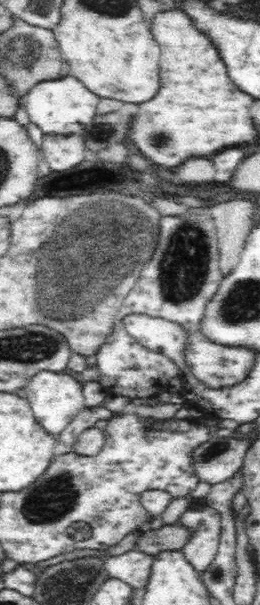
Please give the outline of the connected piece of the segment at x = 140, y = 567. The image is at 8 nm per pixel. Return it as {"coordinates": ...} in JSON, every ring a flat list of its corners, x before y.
{"coordinates":[[137,549,117,556,104,557,107,573,132,588,146,587,152,574,152,563,156,556,143,553]]}

